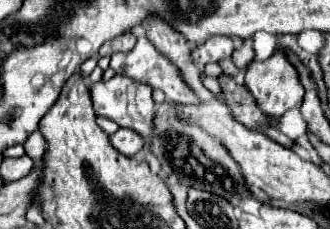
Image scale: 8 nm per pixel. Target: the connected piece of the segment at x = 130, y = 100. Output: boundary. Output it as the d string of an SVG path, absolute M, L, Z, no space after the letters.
M115 75L111 81L99 81L99 83L91 83L89 85L89 93L91 93L91 101L95 107L97 115L103 115L107 119L113 119L117 125L121 127L129 127L133 131L137 131L141 137L151 137L153 131L153 97L151 97L151 87L137 83L133 79L125 79L123 75Z

